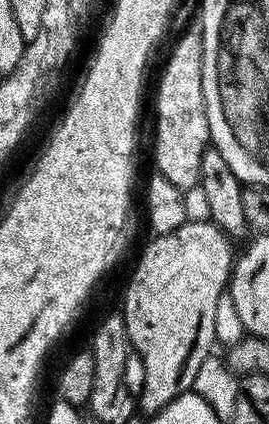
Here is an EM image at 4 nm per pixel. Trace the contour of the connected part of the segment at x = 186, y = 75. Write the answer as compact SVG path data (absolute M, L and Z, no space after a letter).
M190 30L174 46L158 82L158 139L154 142L157 173L183 192L199 185L200 156L211 145L202 87L202 31Z

